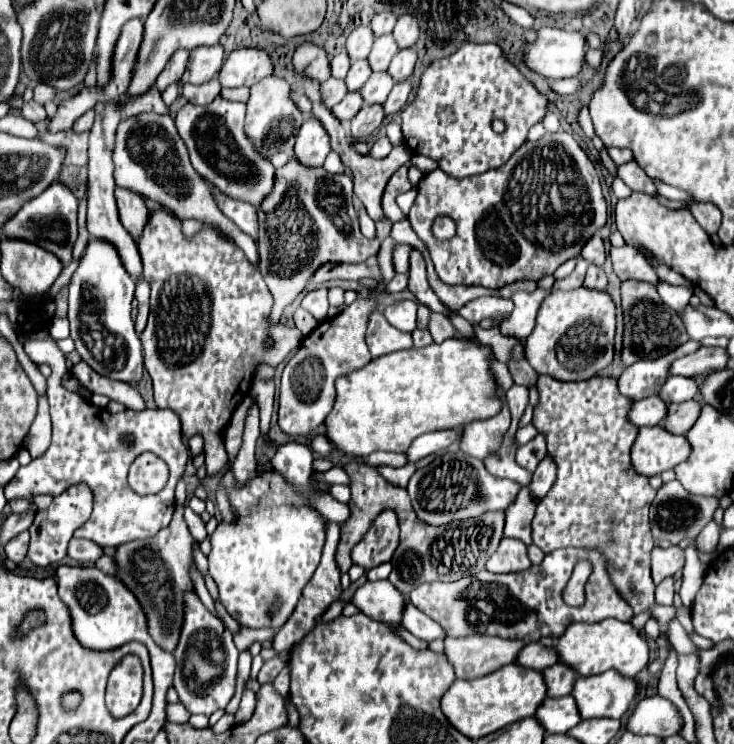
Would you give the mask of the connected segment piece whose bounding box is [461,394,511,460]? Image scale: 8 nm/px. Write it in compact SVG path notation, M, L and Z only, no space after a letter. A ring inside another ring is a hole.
M501 394L501 402L503 402L501 414L491 416L489 420L477 420L477 422L471 422L469 426L465 426L465 434L461 440L463 452L483 460L489 452L493 452L493 448L499 446L503 434L507 432L507 428L511 424L511 412L509 412L505 394Z

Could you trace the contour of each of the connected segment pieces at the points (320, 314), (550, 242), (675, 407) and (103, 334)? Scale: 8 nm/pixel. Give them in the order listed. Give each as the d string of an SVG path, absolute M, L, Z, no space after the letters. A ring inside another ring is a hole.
M315 288L311 292L307 292L307 296L303 298L301 306L305 310L309 310L319 322L327 318L327 310L329 310L329 302L327 302L327 288Z
M559 130L553 134L547 132L537 142L527 140L499 168L477 176L467 176L465 180L453 180L439 168L425 174L417 184L417 198L407 218L411 220L417 236L427 244L435 270L443 282L485 286L497 290L517 280L541 280L543 276L553 274L563 262L577 258L581 248L585 246L585 240L589 240L597 230L605 226L607 204L593 162L577 144L573 134ZM515 168L517 188L515 192L511 192L511 174ZM439 216L449 216L455 222L457 234L451 240L437 240L433 236L431 226Z
M687 400L681 404L669 404L667 416L663 420L663 428L673 434L685 434L697 420L701 412L701 404L697 400Z
M89 240L87 252L69 282L69 322L75 350L101 376L137 384L143 378L143 348L131 320L135 282L125 272L117 250L105 240Z

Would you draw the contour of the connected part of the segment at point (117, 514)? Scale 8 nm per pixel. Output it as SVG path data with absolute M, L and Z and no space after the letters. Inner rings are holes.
M53 336L27 340L25 352L31 360L41 360L43 364L49 364L53 370L51 378L47 378L53 440L45 456L33 460L29 466L19 468L17 476L5 486L5 498L31 500L37 494L57 496L73 484L87 484L95 496L95 510L91 514L91 526L83 526L81 530L77 530L75 538L87 538L105 548L155 536L161 528L165 528L171 522L175 510L175 486L183 476L187 464L187 448L181 440L179 416L171 410L149 408L123 410L113 416L105 408L97 408L79 394L65 390L61 386L61 376L67 372L65 354L59 350ZM141 452L155 452L167 462L171 470L167 486L155 496L139 496L127 484L127 470Z

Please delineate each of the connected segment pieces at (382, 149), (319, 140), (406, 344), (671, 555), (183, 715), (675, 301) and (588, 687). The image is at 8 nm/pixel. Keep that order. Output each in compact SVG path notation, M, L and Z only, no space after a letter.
M381 136L373 146L371 146L371 156L373 158L385 158L389 152L391 152L391 142L387 136Z
M315 118L305 120L295 142L295 160L307 168L319 168L329 152L331 146L329 136L325 136L325 128L317 124Z
M381 312L373 314L369 320L369 328L367 328L367 346L371 350L371 356L383 356L383 354L391 354L397 350L405 350L413 346L411 334L409 332L401 332L397 328L393 328L385 316Z
M679 546L671 548L653 548L651 554L651 572L653 572L653 582L659 584L667 576L675 576L685 564L685 552Z
M169 704L167 706L167 720L169 722L187 722L189 716L191 714L185 710L183 704Z
M659 282L657 284L657 290L659 290L659 296L679 314L685 312L687 304L689 304L689 298L693 296L689 288L685 286L671 286L671 284L665 284L665 282Z
M615 670L597 676L579 676L571 696L577 700L581 718L621 718L637 694L635 680Z

